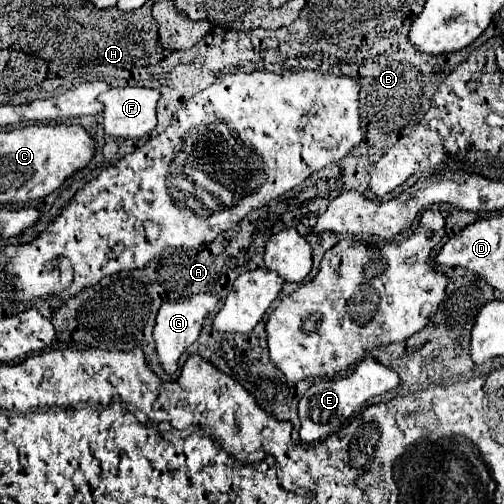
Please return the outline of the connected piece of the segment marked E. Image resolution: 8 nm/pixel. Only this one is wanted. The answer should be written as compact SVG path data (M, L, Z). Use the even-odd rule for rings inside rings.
M367 357L363 359L355 371L347 377L339 377L339 379L319 379L299 401L299 419L301 419L301 441L303 443L313 443L319 441L335 431L341 429L343 421L357 411L359 407L371 403L375 397L385 395L393 389L399 387L399 375L393 369L383 367L379 361Z

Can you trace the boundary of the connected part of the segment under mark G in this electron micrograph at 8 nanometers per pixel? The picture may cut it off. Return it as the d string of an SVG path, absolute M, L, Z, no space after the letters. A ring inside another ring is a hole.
M201 293L201 295L193 295L189 297L189 301L175 301L175 303L163 303L157 319L155 319L155 329L153 329L153 337L155 337L155 347L157 347L157 357L161 367L165 369L167 375L173 375L179 369L179 357L185 353L185 349L197 341L203 319L207 313L211 313L217 307L219 297L209 295L209 293Z

